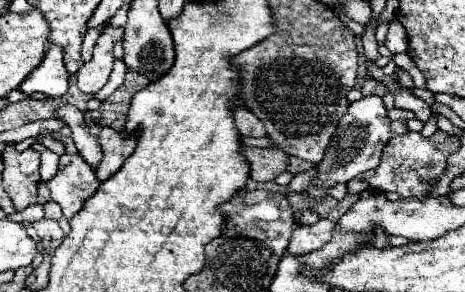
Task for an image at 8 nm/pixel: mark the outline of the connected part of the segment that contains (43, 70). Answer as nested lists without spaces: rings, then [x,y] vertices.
[[[51,46],[45,52],[43,62],[23,80],[19,90],[25,94],[43,92],[53,98],[59,98],[59,96],[67,94],[69,78],[71,78],[71,74],[67,72],[67,68],[63,64],[63,50],[59,46]]]

